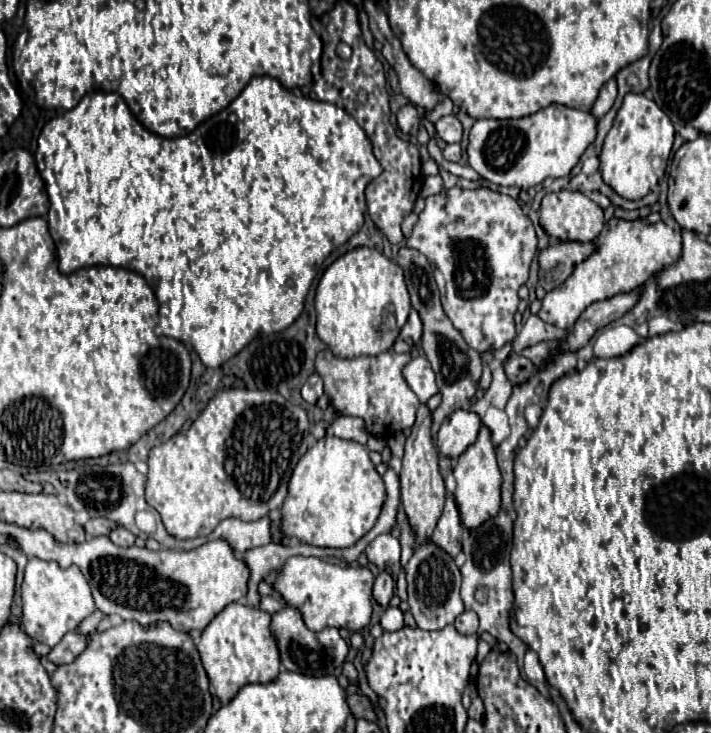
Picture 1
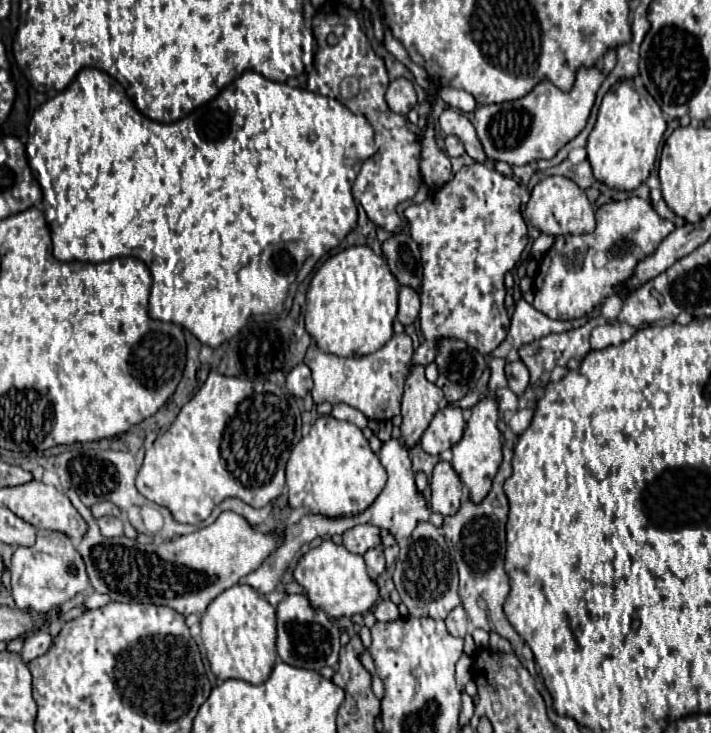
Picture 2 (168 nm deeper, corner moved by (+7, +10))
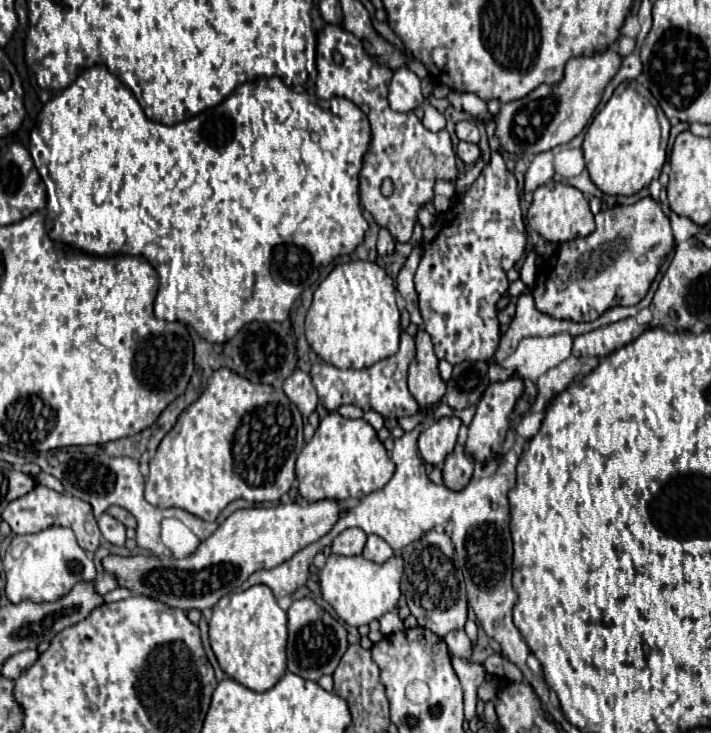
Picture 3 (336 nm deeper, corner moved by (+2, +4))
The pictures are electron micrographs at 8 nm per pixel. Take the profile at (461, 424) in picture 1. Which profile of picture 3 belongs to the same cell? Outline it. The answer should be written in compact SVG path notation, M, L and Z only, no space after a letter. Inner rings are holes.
M451 416L451 418L441 418L433 422L427 430L423 430L417 440L417 450L421 458L433 466L443 464L445 456L451 452L451 448L455 448L459 426L461 420Z

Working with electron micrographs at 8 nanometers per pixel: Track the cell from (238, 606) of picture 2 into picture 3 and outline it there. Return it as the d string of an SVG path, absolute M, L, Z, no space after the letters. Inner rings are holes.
M265 584L223 596L213 606L209 640L223 672L255 692L273 688L287 672L287 614Z

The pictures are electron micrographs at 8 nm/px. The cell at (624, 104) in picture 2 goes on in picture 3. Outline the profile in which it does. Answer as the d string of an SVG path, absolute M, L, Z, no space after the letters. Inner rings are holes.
M636 81L623 82L615 88L609 102L599 110L599 114L589 124L581 150L585 156L585 168L589 172L589 178L601 192L631 196L641 188L649 186L653 178L659 178L661 168L667 160L671 124L657 103L659 102L643 85Z

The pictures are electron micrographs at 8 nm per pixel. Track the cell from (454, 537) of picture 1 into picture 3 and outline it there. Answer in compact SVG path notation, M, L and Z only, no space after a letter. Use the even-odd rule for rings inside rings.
M457 444L455 450L445 458L445 464L443 464L445 484L453 490L463 488L463 484L467 484L473 476L473 464L475 460L465 452L465 446Z

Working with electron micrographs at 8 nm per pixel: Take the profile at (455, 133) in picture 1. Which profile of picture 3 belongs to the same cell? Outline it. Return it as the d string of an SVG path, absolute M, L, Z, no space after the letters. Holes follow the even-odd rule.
M463 120L463 122L459 122L459 124L455 126L455 132L457 132L457 138L459 138L459 140L473 142L473 144L477 144L479 138L481 138L477 124L471 122L471 120Z

